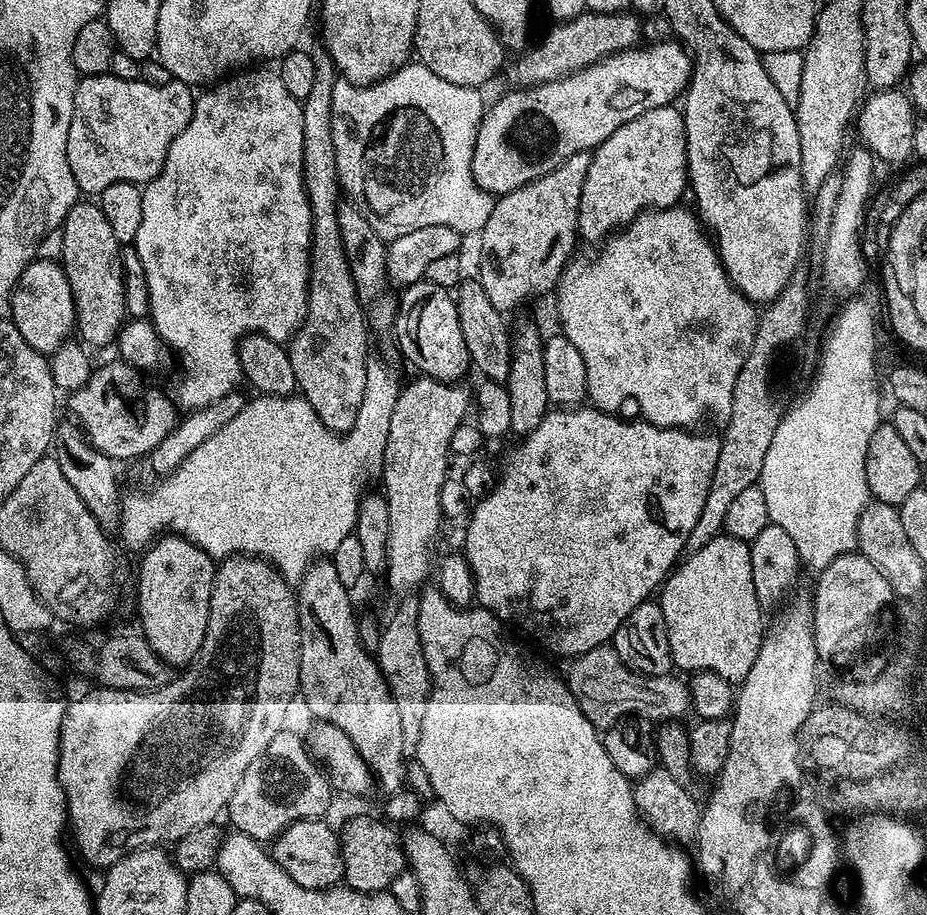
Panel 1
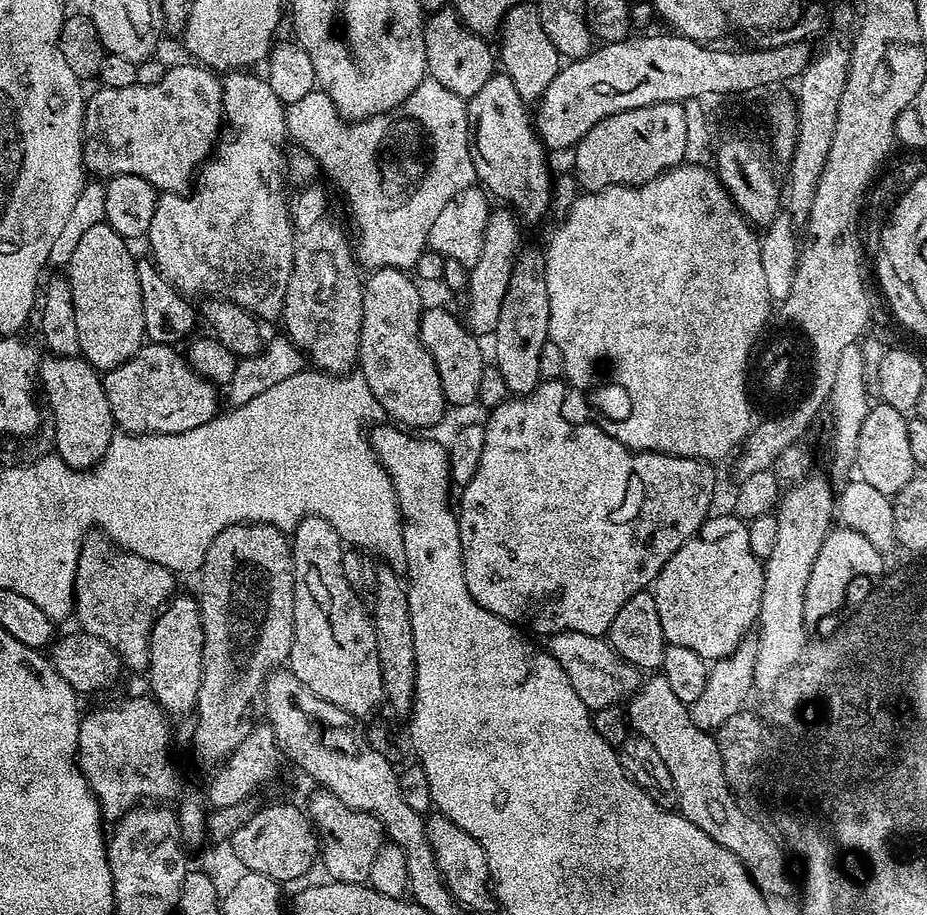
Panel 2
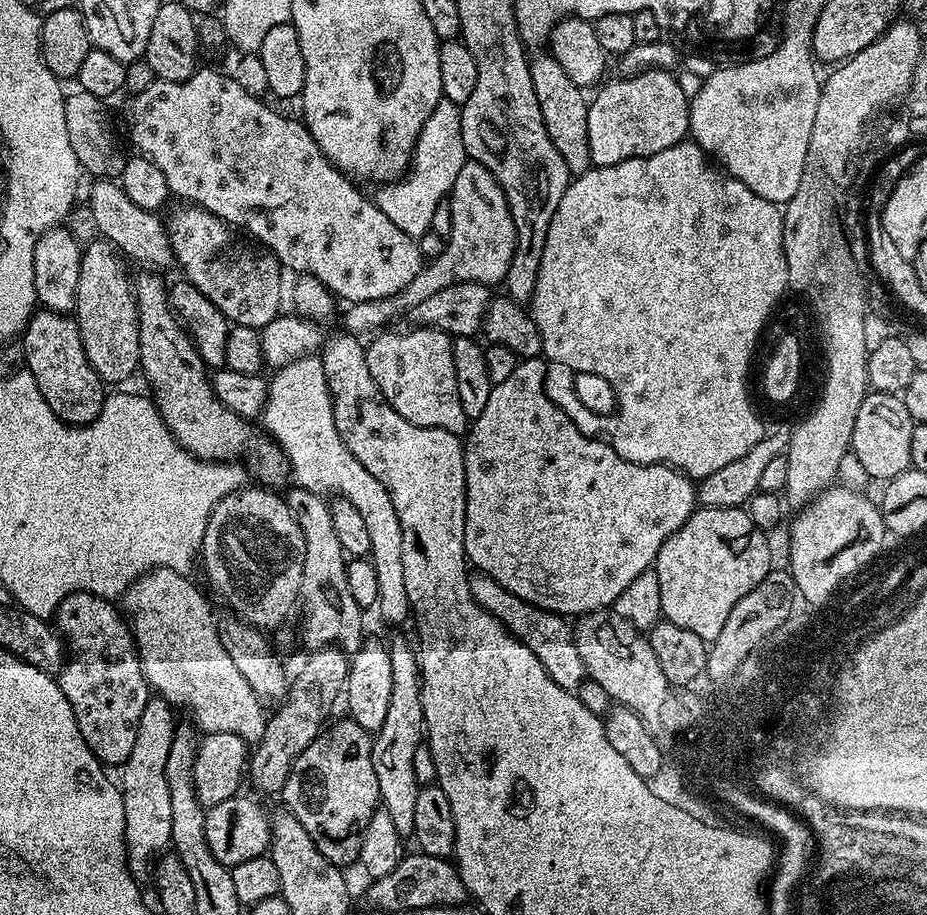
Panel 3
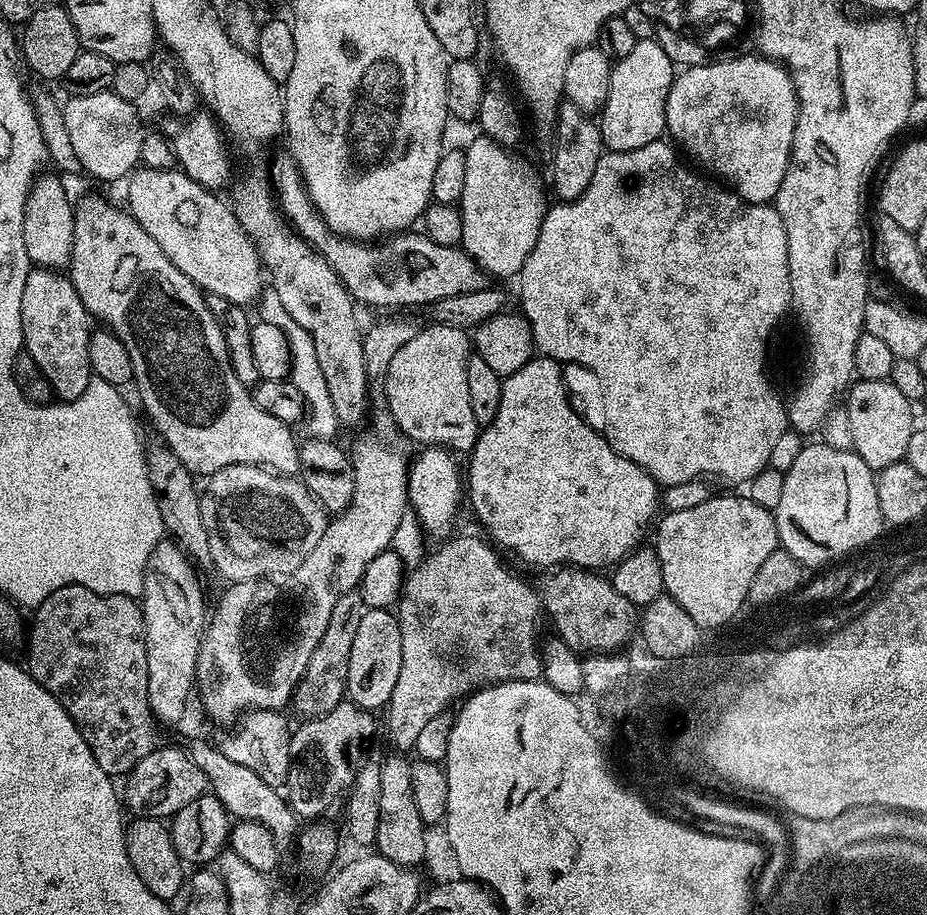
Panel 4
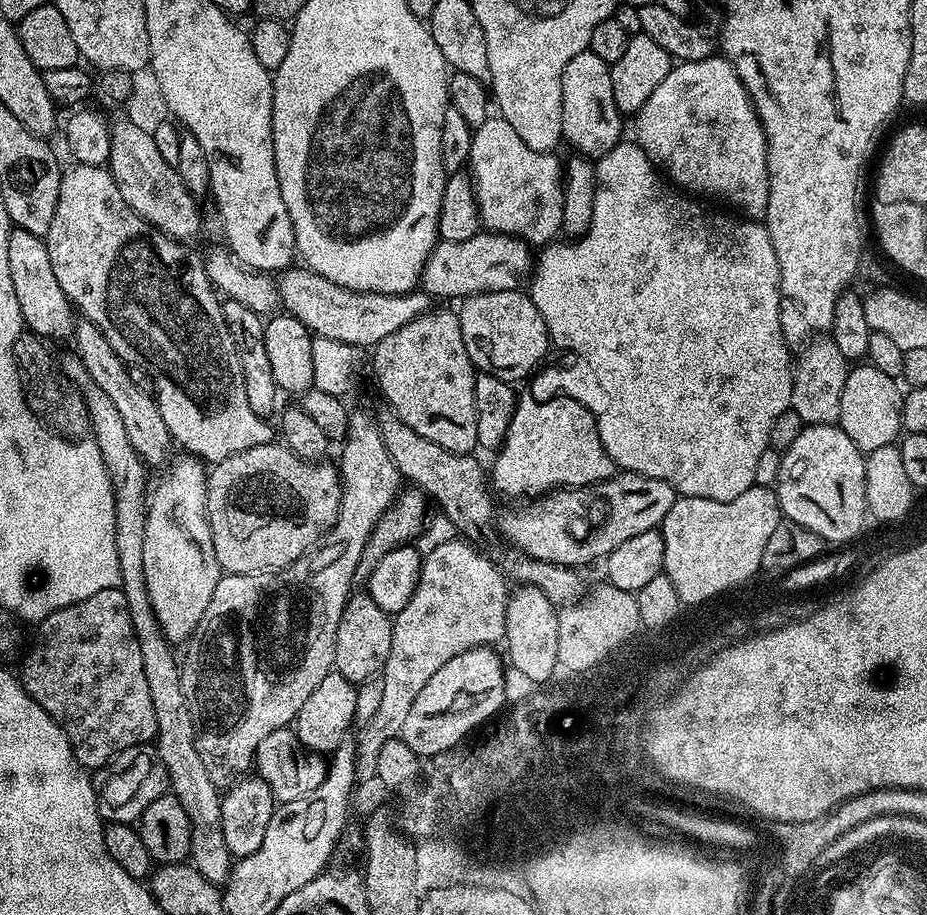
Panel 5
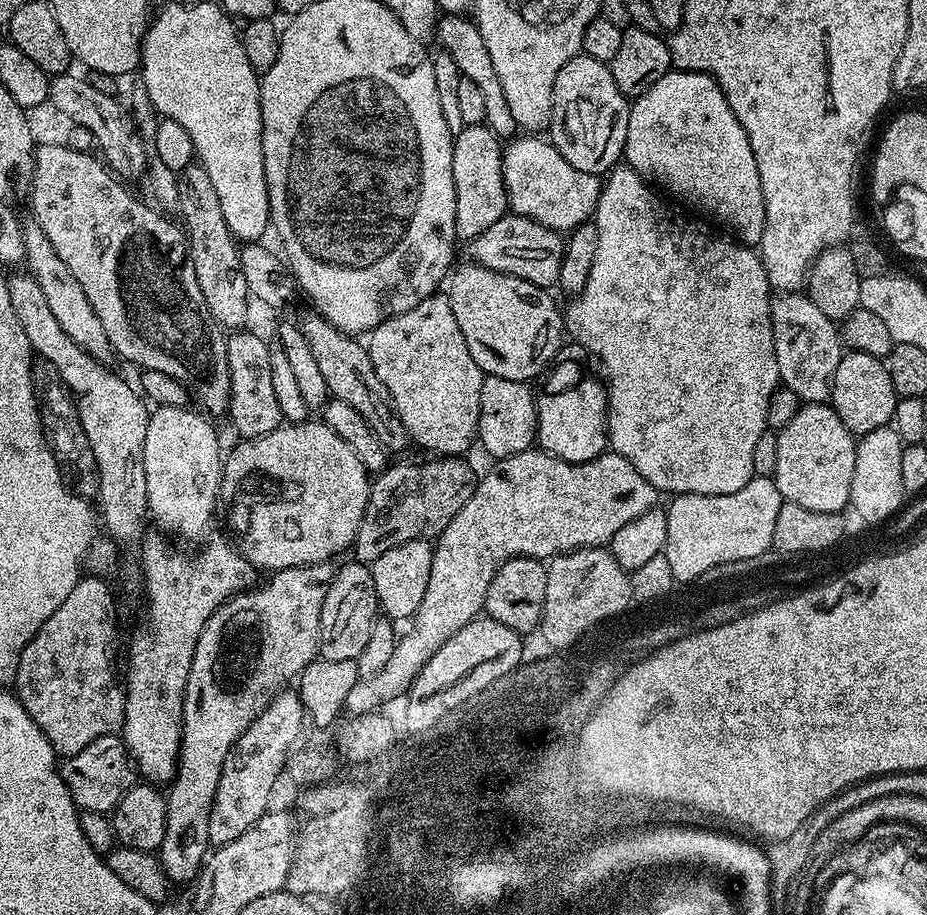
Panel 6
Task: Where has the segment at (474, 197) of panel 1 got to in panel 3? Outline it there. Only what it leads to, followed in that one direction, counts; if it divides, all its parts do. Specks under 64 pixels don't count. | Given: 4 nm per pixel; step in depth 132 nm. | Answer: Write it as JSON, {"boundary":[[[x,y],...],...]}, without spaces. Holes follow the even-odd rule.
{"boundary":[[[441,99],[438,106],[426,118],[426,126],[422,126],[422,134],[416,139],[416,149],[412,152],[412,162],[408,171],[399,180],[384,182],[374,193],[377,206],[402,230],[402,234],[418,238],[430,230],[434,210],[449,199],[454,182],[458,178],[458,170],[466,162],[464,143],[462,142],[461,105],[451,104]]]}

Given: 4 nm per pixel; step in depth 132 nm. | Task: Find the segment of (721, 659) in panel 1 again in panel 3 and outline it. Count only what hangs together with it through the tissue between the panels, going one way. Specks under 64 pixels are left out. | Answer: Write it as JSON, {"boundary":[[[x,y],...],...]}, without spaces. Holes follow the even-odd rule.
{"boundary":[[[697,507],[696,511],[692,513],[692,517],[674,535],[666,538],[662,550],[658,550],[656,555],[654,567],[658,574],[658,586],[662,589],[663,619],[674,622],[674,626],[680,626],[682,630],[690,630],[690,634],[698,634],[698,638],[702,638],[705,642],[718,638],[718,634],[722,634],[722,626],[726,626],[726,618],[730,618],[730,610],[734,610],[734,606],[738,606],[738,602],[742,598],[746,598],[746,594],[750,594],[750,590],[754,590],[754,586],[758,586],[758,582],[762,582],[762,578],[766,578],[768,572],[773,571],[772,548],[764,536],[767,536],[765,529],[754,526],[754,522],[749,518],[744,508]]]}

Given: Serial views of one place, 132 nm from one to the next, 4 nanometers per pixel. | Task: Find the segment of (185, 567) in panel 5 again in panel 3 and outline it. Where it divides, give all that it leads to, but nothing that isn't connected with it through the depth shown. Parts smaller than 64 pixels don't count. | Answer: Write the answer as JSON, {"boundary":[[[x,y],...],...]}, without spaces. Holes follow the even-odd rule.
{"boundary":[[[149,698],[138,722],[134,750],[130,750],[130,758],[122,766],[124,777],[118,780],[118,787],[124,797],[124,841],[128,847],[128,867],[136,874],[146,871],[148,860],[155,861],[169,847],[172,838],[170,786],[166,782],[166,758],[170,754],[176,729],[172,712],[173,705],[167,700]]]}

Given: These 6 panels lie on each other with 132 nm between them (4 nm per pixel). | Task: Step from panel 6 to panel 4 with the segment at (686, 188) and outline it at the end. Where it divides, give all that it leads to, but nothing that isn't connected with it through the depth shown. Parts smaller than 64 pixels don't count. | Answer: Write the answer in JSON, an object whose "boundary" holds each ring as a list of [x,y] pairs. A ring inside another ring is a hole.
{"boundary":[[[738,54],[729,60],[716,58],[707,64],[684,68],[673,80],[666,98],[666,132],[705,168],[705,173],[713,172],[708,174],[727,185],[741,200],[751,204],[772,204],[782,186],[782,178],[786,178],[792,157],[796,91],[783,64],[769,60],[763,54],[755,55]]]}

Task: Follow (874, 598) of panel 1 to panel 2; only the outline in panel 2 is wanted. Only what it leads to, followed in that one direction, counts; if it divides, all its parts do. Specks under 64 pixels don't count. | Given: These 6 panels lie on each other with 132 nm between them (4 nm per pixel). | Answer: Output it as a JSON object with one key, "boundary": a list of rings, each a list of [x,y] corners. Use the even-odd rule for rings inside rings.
{"boundary":[[[845,526],[837,527],[829,532],[822,542],[822,550],[818,550],[818,558],[814,558],[814,570],[810,570],[810,582],[806,582],[806,598],[804,599],[804,622],[812,625],[820,620],[824,612],[832,612],[836,604],[840,604],[840,596],[844,596],[844,584],[856,576],[856,572],[885,571],[885,558],[882,552],[870,544],[869,539]]]}

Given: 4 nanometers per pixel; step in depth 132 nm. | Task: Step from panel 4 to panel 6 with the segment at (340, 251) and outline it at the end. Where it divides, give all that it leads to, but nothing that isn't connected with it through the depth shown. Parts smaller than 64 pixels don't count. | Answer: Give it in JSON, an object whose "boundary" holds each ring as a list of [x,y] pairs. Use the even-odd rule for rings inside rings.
{"boundary":[[[509,214],[498,218],[486,234],[478,234],[468,245],[473,261],[502,274],[514,274],[539,288],[551,289],[560,278],[560,259],[564,256],[565,237],[553,228],[542,226],[530,218]]]}

